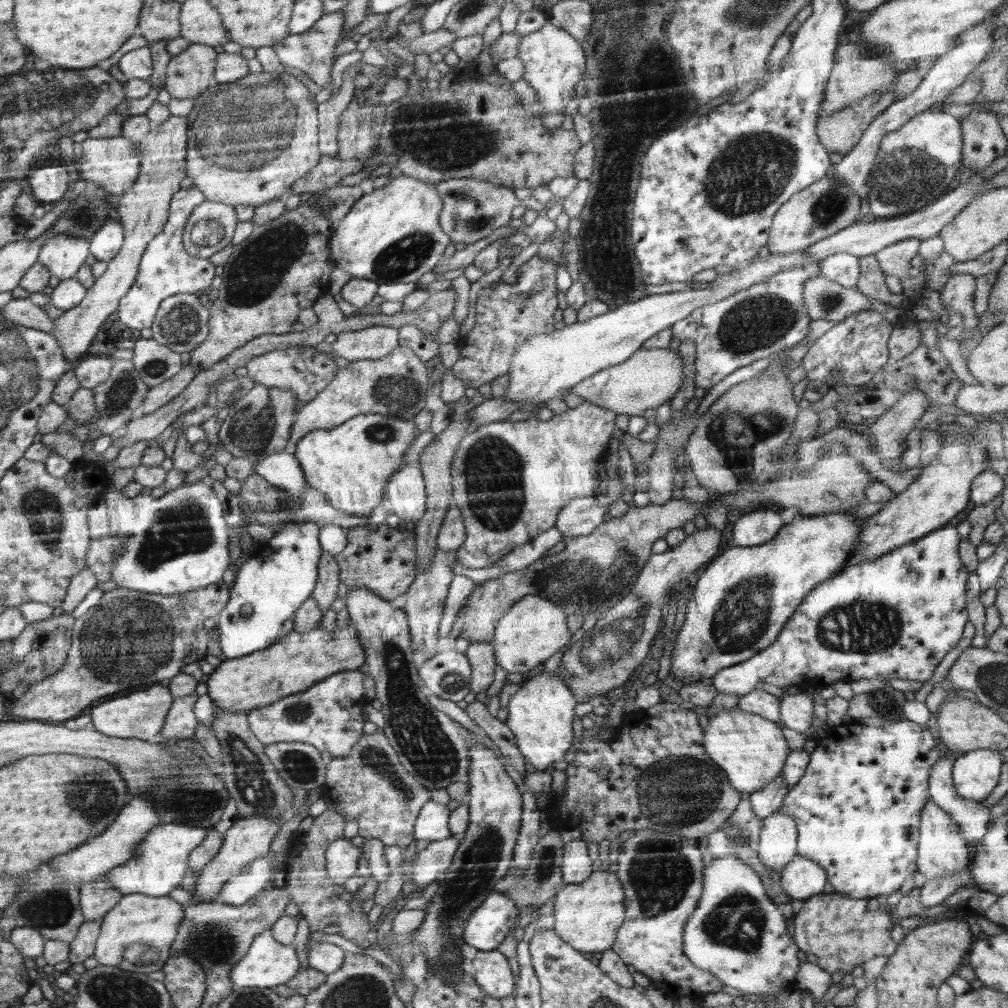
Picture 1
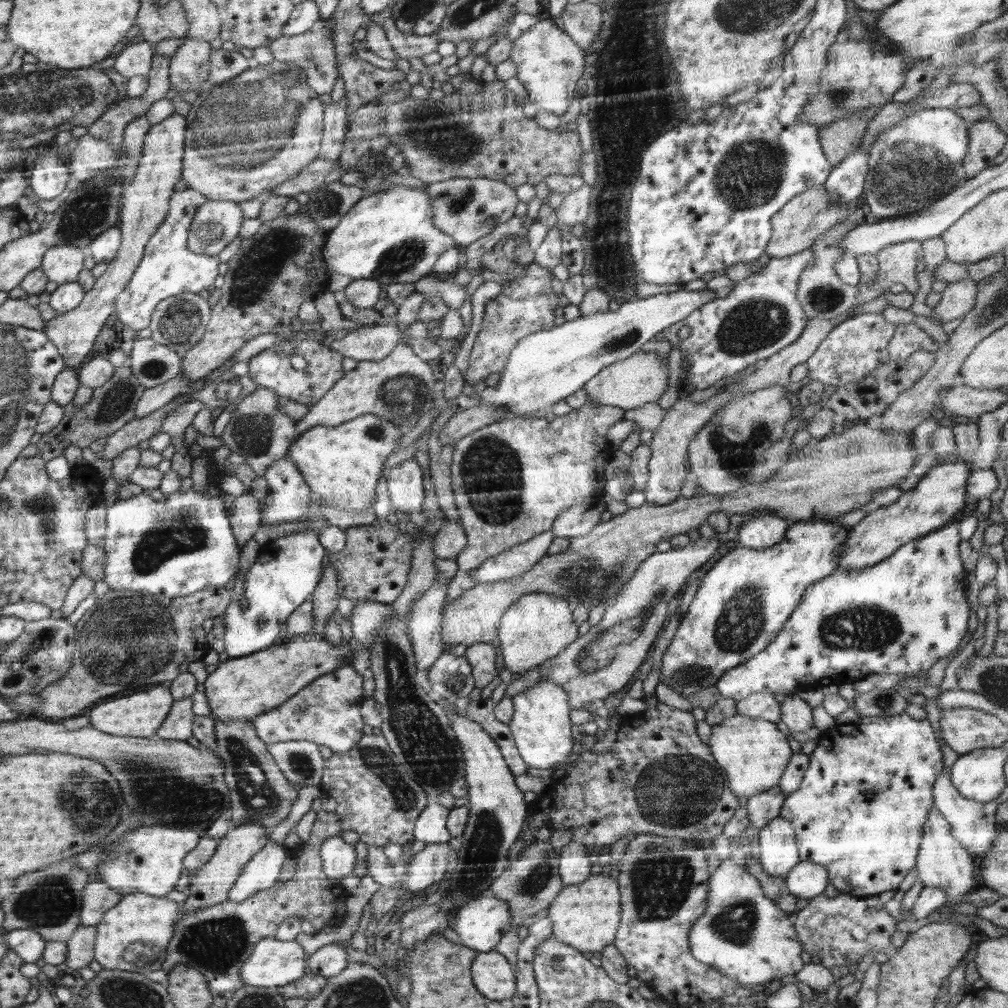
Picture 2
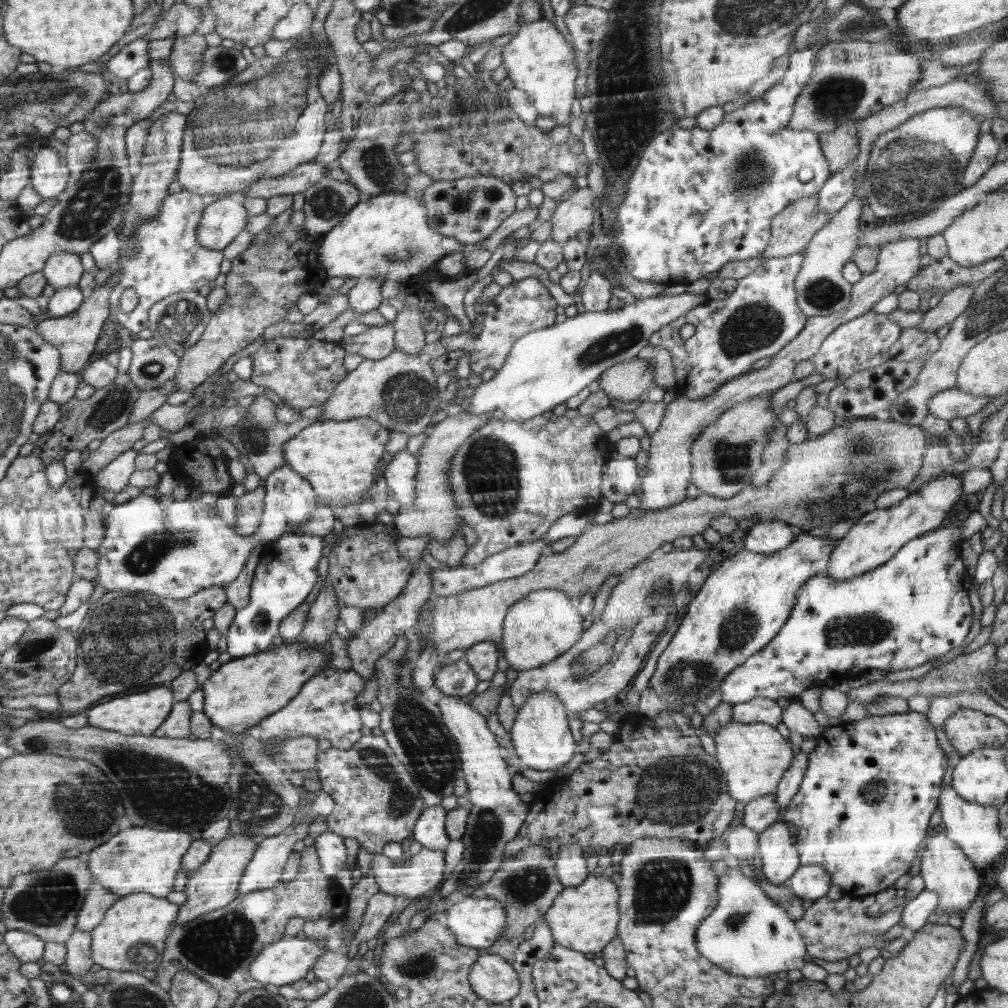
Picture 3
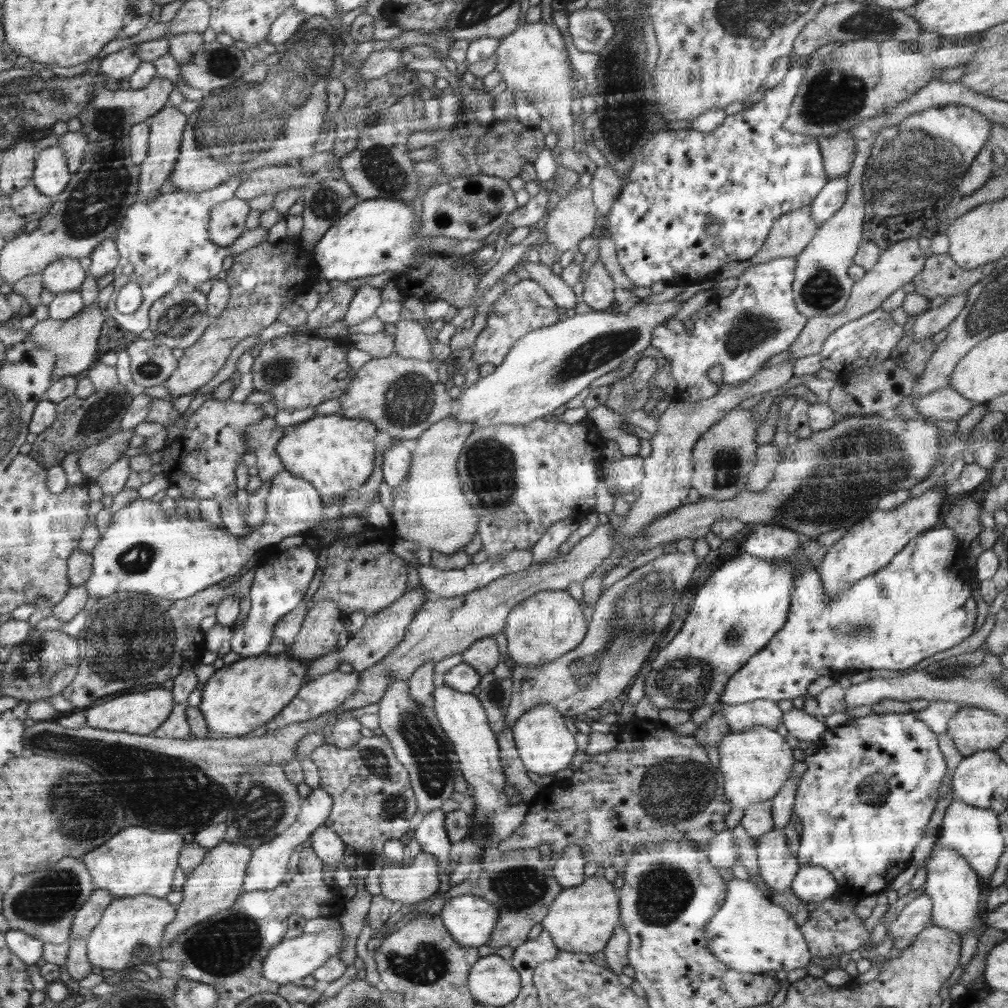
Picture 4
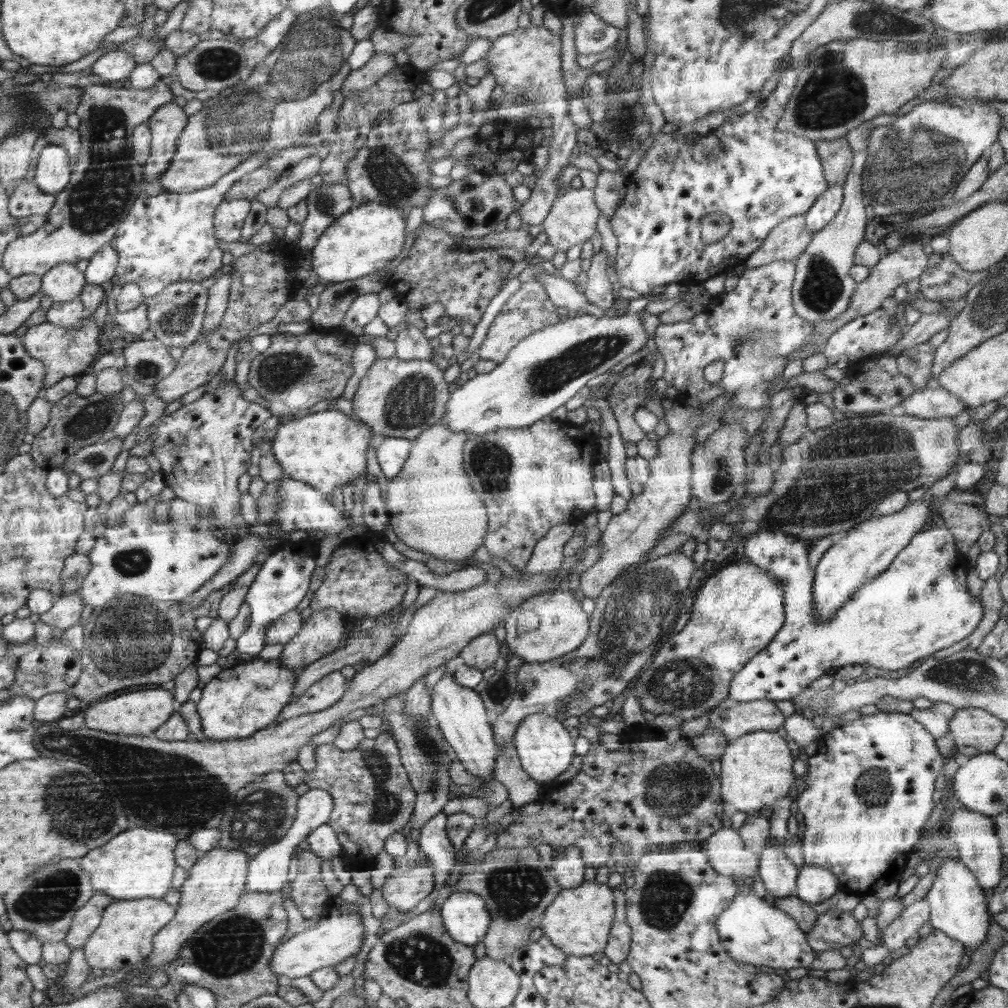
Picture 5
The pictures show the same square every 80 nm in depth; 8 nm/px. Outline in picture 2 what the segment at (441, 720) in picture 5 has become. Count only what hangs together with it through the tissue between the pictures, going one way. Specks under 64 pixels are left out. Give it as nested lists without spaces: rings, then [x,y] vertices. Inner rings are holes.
[[[466,712],[446,713],[450,718],[450,728],[456,733],[463,750],[465,762],[465,781],[468,785],[467,799],[470,803],[469,818],[465,831],[461,834],[461,848],[457,851],[457,866],[454,874],[446,873],[448,880],[446,898],[451,906],[447,915],[446,930],[442,934],[452,935],[450,923],[459,908],[469,903],[471,898],[480,896],[484,890],[493,886],[494,880],[505,872],[508,852],[518,840],[518,834],[524,826],[524,818],[528,816],[528,808],[522,800],[522,792],[514,784],[513,771],[508,770],[508,762],[500,756],[500,748],[493,737],[482,729],[477,721],[466,717]]]

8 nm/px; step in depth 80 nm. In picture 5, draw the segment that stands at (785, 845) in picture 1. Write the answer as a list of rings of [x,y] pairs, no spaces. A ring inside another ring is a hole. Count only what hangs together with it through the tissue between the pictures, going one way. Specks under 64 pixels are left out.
[[[769,838],[759,855],[757,871],[765,889],[775,898],[794,895],[800,868],[787,858],[783,847]]]

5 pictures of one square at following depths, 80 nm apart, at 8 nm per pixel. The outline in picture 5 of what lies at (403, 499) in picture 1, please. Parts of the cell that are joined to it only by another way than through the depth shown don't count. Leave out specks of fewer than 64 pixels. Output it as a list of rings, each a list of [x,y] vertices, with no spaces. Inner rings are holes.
[[[387,437],[376,449],[377,460],[390,481],[402,470],[413,443],[405,438]]]

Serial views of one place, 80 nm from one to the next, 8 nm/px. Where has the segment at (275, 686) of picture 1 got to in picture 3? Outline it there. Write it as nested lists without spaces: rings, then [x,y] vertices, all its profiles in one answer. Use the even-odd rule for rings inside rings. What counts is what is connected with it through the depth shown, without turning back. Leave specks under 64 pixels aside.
[[[298,641],[290,644],[284,642],[270,649],[270,652],[232,658],[212,672],[212,676],[202,686],[202,712],[212,726],[235,733],[248,731],[287,707],[306,682],[324,670],[328,661],[323,647],[310,648]]]

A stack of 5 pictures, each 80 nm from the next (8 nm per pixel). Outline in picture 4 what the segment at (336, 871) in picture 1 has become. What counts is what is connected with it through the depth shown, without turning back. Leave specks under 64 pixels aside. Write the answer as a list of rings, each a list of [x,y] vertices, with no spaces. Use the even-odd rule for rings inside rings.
[[[325,825],[320,826],[310,835],[309,842],[314,850],[313,853],[324,862],[326,868],[336,868],[338,862],[343,860],[346,845],[338,834]]]

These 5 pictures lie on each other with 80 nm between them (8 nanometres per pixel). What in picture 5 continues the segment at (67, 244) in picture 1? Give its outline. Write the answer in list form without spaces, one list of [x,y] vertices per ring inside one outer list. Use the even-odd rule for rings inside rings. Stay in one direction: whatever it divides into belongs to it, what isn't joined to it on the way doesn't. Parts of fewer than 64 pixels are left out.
[[[62,263],[41,277],[41,291],[53,302],[68,303],[79,298],[87,283],[85,274],[78,272],[74,264]]]

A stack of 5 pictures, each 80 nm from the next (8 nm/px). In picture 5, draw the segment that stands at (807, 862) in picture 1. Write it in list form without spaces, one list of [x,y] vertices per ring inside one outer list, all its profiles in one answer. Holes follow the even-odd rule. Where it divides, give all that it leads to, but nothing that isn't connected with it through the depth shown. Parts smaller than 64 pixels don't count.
[[[804,865],[799,869],[795,895],[809,904],[820,904],[840,890],[839,880],[821,866]]]

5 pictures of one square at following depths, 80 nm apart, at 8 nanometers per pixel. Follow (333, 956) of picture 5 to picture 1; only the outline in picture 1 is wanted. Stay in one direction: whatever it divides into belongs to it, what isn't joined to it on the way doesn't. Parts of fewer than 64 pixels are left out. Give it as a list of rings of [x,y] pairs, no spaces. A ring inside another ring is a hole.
[[[268,929],[256,936],[246,956],[233,968],[232,981],[234,987],[278,987],[292,979],[300,970],[300,960],[294,947],[282,944],[272,935],[271,929]]]

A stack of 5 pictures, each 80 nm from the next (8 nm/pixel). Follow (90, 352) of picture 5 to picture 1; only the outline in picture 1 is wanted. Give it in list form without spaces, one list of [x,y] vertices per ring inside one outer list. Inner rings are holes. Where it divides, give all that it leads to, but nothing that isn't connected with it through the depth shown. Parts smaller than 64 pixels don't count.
[[[171,114],[145,136],[141,144],[141,165],[137,181],[116,201],[119,222],[124,232],[122,247],[107,263],[107,270],[102,277],[87,289],[85,297],[74,308],[64,311],[54,320],[52,335],[57,338],[62,353],[70,363],[76,364],[80,361],[82,354],[92,346],[108,315],[117,312],[121,299],[136,282],[142,256],[168,223],[170,202],[173,202],[173,197],[180,190],[182,178],[186,178],[186,132],[189,123],[186,119]]]

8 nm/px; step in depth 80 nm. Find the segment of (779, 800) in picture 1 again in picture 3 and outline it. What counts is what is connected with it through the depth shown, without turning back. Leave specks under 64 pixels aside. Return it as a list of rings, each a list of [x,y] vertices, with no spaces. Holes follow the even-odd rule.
[[[775,793],[758,797],[746,803],[742,825],[756,834],[762,834],[778,822],[779,804]]]

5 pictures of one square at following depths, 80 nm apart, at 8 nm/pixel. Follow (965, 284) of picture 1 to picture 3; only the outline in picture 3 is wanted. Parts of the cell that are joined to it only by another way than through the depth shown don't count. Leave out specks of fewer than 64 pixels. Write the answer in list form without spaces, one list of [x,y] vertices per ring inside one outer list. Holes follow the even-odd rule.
[[[960,286],[949,290],[943,294],[940,302],[932,309],[924,309],[920,330],[932,331],[951,324],[962,314],[970,304],[973,297],[974,286]]]

